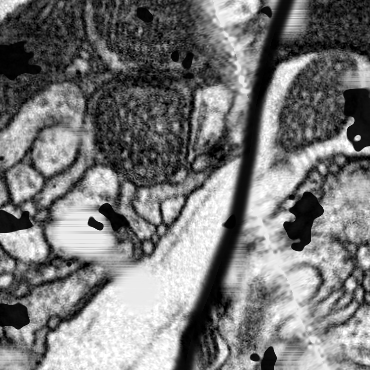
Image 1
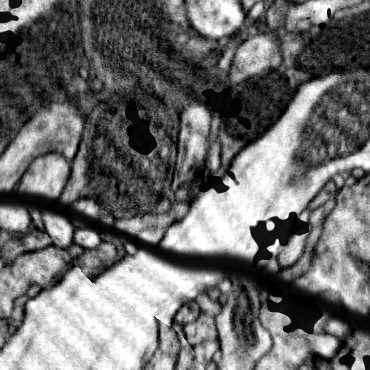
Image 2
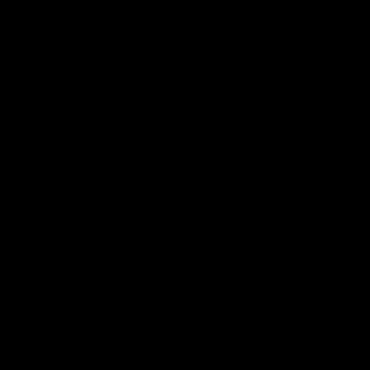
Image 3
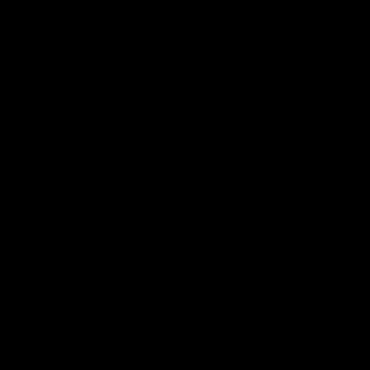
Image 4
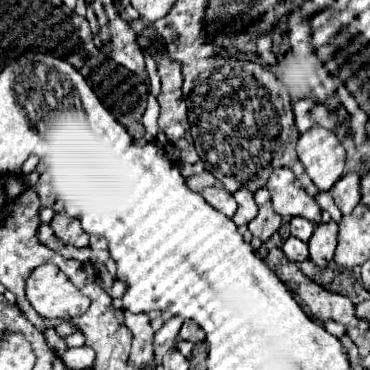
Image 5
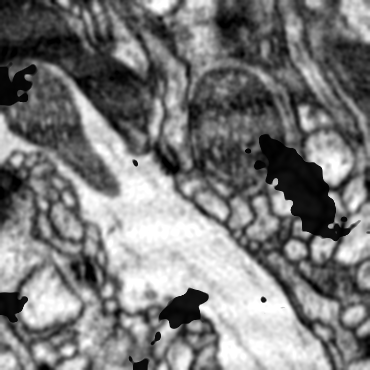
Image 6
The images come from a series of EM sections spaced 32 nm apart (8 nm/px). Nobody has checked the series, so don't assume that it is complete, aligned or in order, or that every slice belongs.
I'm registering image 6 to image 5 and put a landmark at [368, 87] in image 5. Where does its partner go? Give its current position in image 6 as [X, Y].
[365, 88]

